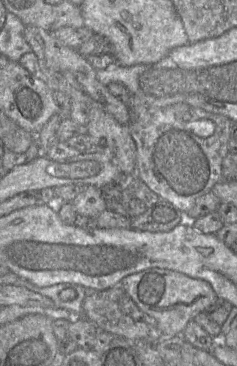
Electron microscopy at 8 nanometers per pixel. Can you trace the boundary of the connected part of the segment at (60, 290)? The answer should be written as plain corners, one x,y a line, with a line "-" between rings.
24,280
24,288
50,298
58,308
67,309
74,318
84,318
83,301
86,296
96,290
75,284
57,284
39,287

